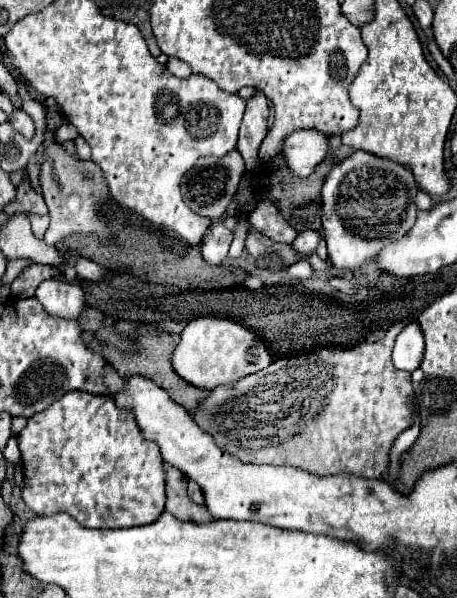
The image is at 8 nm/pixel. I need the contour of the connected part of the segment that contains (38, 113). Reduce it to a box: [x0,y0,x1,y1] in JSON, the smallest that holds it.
[18,80,46,142]

